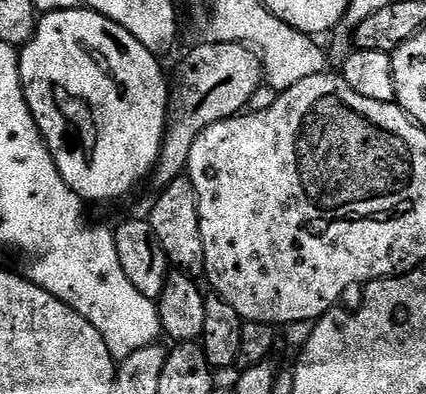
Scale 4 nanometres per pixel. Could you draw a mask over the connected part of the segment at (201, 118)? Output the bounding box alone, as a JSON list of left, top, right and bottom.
[153,43,261,187]

